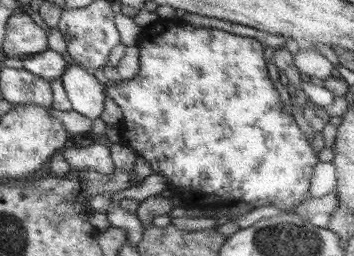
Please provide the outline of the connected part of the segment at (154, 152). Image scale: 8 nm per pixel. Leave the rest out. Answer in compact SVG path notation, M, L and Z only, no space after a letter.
M159 18L154 22L141 27L136 46L139 48L140 69L138 75L129 81L120 81L118 84L107 86L106 96L111 98L123 111L123 120L119 124L122 142L139 155L143 156L149 164L153 173L165 177L167 187L179 189L182 195L214 195L219 199L225 199L228 204L245 201L252 203L254 207L275 205L283 215L294 213L291 207L301 204L309 197L311 188L311 174L315 170L315 164L319 162L319 155L313 152L311 145L307 143L305 135L283 109L283 103L275 91L275 85L271 83L267 75L267 61L263 57L263 44L251 37L243 37L216 28L194 27L173 19Z

